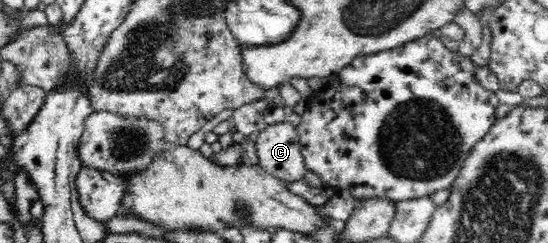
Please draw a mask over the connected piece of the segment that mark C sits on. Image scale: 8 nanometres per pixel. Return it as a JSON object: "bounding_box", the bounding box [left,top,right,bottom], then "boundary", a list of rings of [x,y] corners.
{"bounding_box":[255,121,307,181],"boundary":[[[287,121],[274,123],[255,135],[258,164],[282,181],[302,180],[307,168],[296,127]]]}

